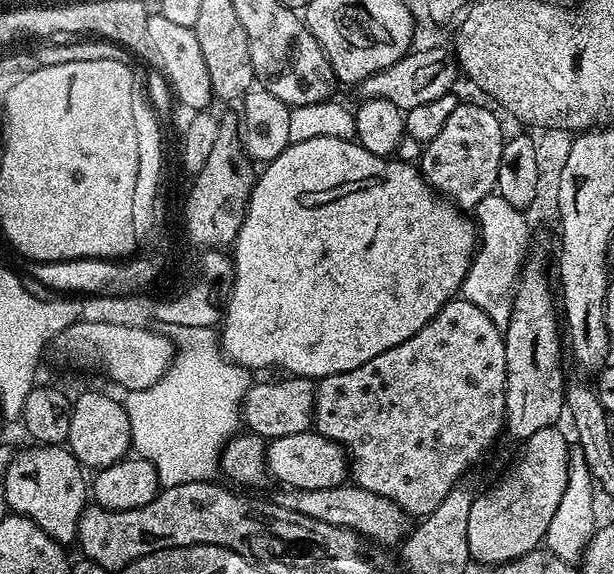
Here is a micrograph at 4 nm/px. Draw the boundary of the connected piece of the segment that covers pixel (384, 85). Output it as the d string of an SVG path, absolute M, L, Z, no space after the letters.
M425 48L422 52L411 50L399 62L387 66L387 70L379 70L368 76L359 85L364 99L387 98L387 102L395 102L402 110L415 106L423 106L423 102L435 102L435 98L443 98L454 91L453 83L459 77L459 69L454 53L441 48Z

